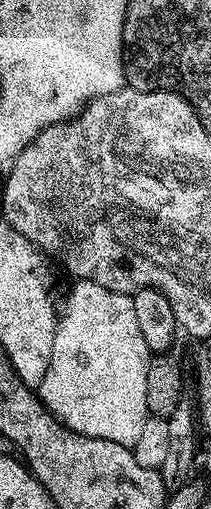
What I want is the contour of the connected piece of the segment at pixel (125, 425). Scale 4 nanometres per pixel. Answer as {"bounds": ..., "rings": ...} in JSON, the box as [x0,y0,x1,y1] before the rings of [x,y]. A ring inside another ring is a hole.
{"bounds":[41,285,153,445],"rings":[[[111,285],[79,287],[75,291],[75,307],[69,308],[67,315],[75,319],[75,359],[52,361],[51,371],[43,375],[43,391],[41,390],[43,406],[69,430],[81,433],[85,437],[124,445],[135,443],[137,436],[141,434],[141,425],[149,418],[145,379],[149,376],[147,366],[153,360],[153,354],[141,337],[132,296],[115,290]]]}

